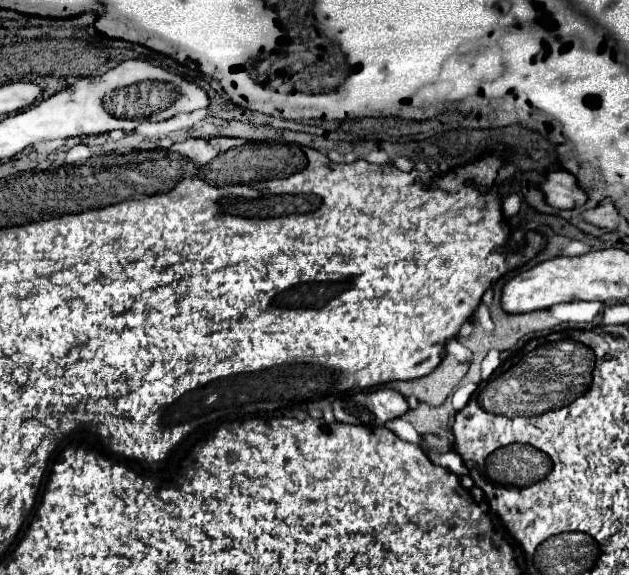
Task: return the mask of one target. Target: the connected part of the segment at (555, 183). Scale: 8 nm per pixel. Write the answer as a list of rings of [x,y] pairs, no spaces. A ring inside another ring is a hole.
[[[551,171],[541,189],[547,197],[547,203],[559,209],[573,209],[587,203],[585,189],[581,189],[577,179],[567,171]]]

